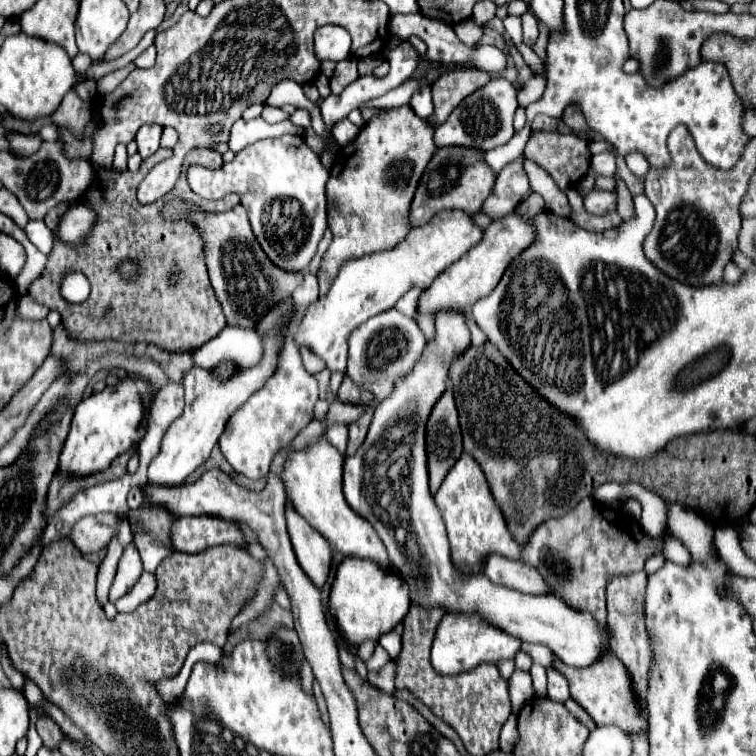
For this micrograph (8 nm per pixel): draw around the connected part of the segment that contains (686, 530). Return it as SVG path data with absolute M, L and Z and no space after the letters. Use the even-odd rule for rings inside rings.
M669 503L669 529L691 551L693 561L707 563L713 553L713 529L695 511Z

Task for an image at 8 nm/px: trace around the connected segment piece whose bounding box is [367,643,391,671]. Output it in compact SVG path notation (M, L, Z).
M377 643L377 647L375 647L375 653L373 653L373 657L367 661L367 669L369 671L379 671L385 663L389 663L391 661L391 657L389 657L389 653Z

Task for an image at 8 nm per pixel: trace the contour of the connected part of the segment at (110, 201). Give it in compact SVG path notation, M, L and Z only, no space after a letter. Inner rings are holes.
M159 149L155 155L145 159L141 163L141 169L137 173L131 171L97 171L91 187L83 195L83 199L89 203L89 193L93 193L93 207L99 215L99 221L95 225L95 231L91 237L81 245L81 247L67 247L63 243L55 243L53 251L49 253L49 263L45 269L45 275L39 277L35 283L31 283L27 295L51 309L59 311L63 319L63 327L69 333L71 339L79 343L91 343L91 341L125 341L131 339L129 335L135 335L135 343L155 343L161 349L167 349L169 353L183 353L191 347L201 347L207 341L215 339L221 329L227 325L225 315L221 311L221 305L213 293L209 273L207 273L207 263L205 263L205 247L199 231L193 227L189 221L173 223L169 219L163 219L161 207L165 205L163 201L151 203L151 205L141 205L137 201L137 187L143 181L143 177L149 173L149 169L167 159L171 149ZM125 257L137 257L141 261L141 279L137 283L125 283L117 275L117 261ZM67 271L81 271L89 283L91 283L91 295L83 303L69 303L61 297L61 279Z

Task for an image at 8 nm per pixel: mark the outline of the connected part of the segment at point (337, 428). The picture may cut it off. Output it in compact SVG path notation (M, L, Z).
M339 423L331 425L327 431L327 439L341 455L345 455L345 447L347 447L347 427L345 425L339 425Z

